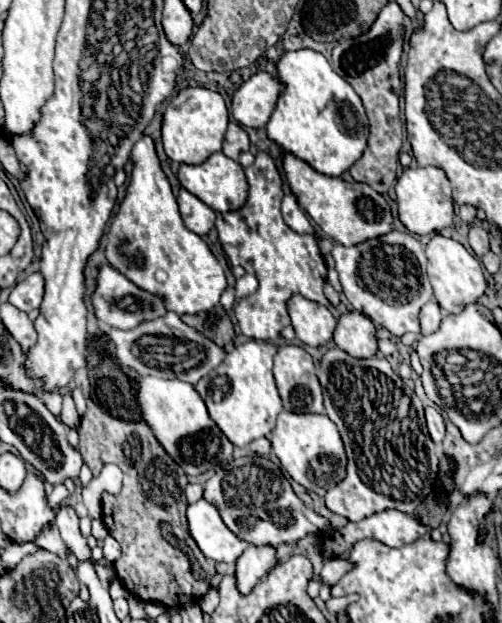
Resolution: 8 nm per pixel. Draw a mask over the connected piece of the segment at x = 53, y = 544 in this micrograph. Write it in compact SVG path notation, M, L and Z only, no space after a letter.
M51 522L49 526L45 526L43 532L33 538L33 542L35 542L39 548L49 550L49 552L53 552L53 554L57 554L57 556L61 556L61 558L65 558L65 554L69 552L69 550L65 548L63 540L59 538L59 532L57 532L55 522Z

